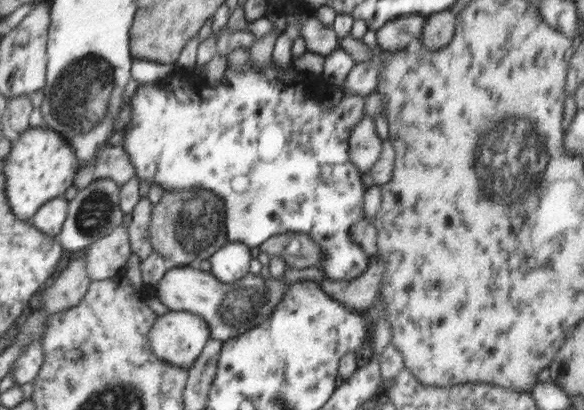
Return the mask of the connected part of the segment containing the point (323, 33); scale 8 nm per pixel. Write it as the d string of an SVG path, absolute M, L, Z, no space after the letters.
M315 16L298 18L298 32L304 39L307 51L326 56L338 48L338 38L334 31Z

